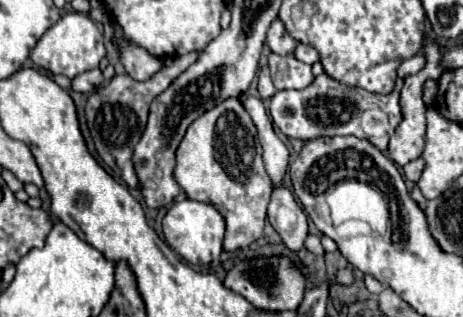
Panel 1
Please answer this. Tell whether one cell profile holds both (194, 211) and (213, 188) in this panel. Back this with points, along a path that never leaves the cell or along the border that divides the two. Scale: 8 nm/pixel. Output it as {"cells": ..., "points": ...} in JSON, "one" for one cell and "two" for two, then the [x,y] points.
{"cells":"two","points":[[187,197],[190,200],[212,204],[222,214],[226,221],[223,250]]}

